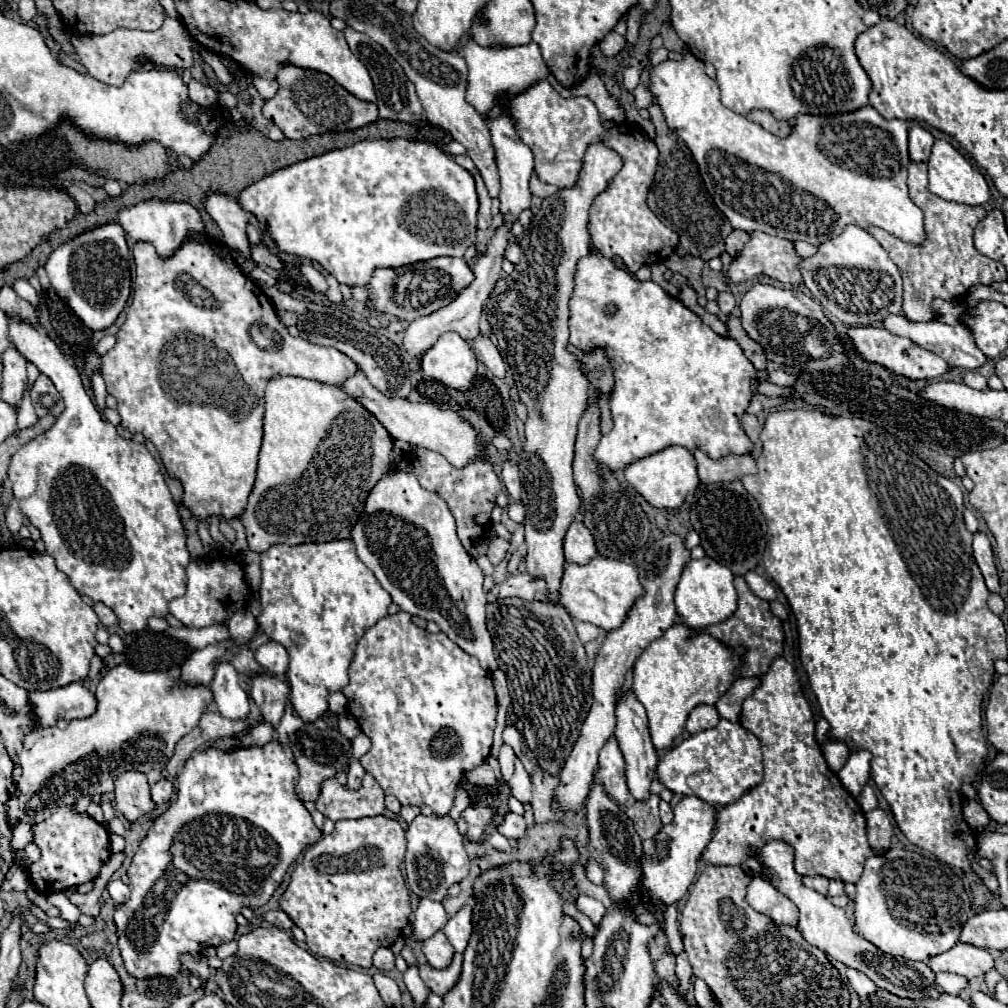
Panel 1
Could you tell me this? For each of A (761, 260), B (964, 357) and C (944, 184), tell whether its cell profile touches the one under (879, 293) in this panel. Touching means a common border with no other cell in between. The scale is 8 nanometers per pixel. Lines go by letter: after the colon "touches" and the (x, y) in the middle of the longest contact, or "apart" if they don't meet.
A: touches (800, 272)
B: touches (888, 315)
C: apart

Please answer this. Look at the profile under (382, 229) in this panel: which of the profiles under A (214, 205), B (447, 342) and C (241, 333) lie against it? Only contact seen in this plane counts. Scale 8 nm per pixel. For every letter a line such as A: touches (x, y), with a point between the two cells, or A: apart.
A: touches (244, 209)
B: apart
C: apart

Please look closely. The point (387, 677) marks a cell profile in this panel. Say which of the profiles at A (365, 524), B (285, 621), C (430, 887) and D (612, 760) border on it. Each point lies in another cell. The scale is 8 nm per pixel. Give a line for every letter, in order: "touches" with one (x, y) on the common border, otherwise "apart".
A: touches (465, 652)
B: touches (354, 649)
C: touches (440, 815)
D: apart

